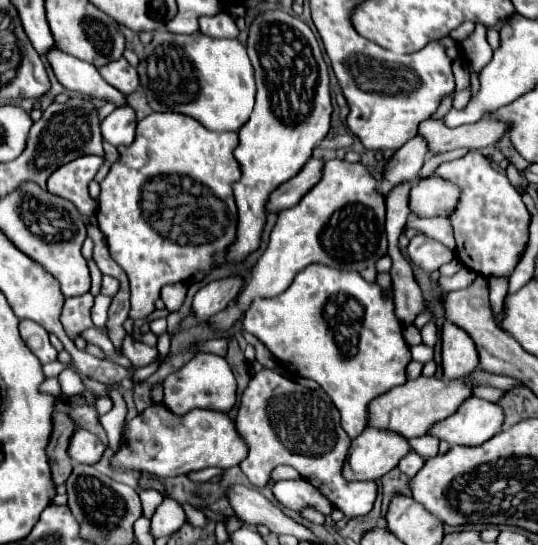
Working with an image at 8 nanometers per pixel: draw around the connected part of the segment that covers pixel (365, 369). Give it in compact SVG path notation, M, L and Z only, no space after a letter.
M311 265L311 267L305 267L305 269L293 279L291 287L289 287L287 291L283 291L281 295L277 295L277 297L273 297L273 299L255 299L255 301L251 303L251 307L249 307L249 313L247 313L245 319L243 319L243 329L245 329L247 333L255 335L255 337L275 355L275 359L281 363L281 367L285 367L289 373L299 375L299 377L313 379L313 381L317 381L317 383L323 387L323 391L331 397L331 401L333 401L335 407L339 409L343 431L345 431L351 439L355 439L355 437L367 427L367 401L371 401L375 395L385 393L387 389L393 389L393 387L403 385L403 383L407 381L407 379L405 379L405 367L407 367L407 363L411 361L411 353L409 353L409 347L407 347L407 343L405 343L405 339L403 339L403 335L401 335L403 325L397 321L397 317L395 317L395 313L393 313L393 295L389 295L387 299L383 299L379 285L377 285L377 283L369 285L359 273L343 273L343 271L339 271L339 269L331 269L331 267L325 267L325 265Z

